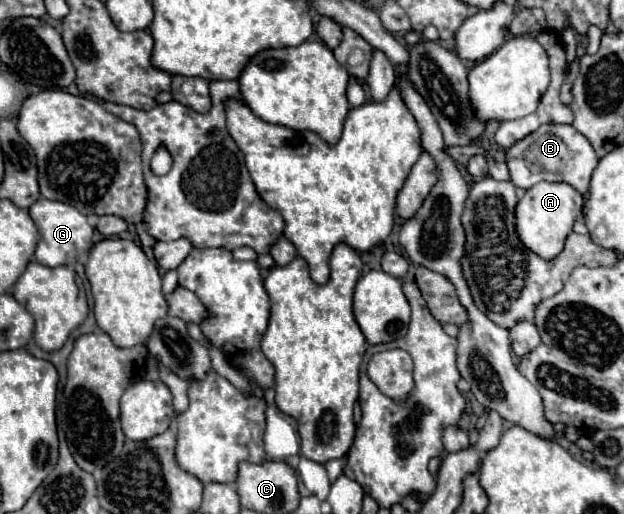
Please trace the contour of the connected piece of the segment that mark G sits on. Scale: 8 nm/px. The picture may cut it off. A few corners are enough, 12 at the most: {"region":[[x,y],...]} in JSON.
{"region":[[39,198],[29,208],[41,236],[35,260],[69,266],[91,250],[87,216]]}

